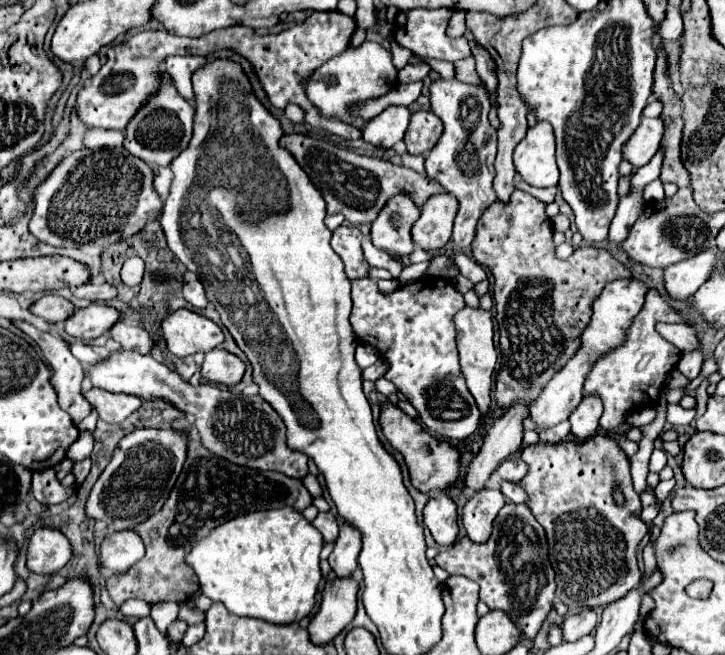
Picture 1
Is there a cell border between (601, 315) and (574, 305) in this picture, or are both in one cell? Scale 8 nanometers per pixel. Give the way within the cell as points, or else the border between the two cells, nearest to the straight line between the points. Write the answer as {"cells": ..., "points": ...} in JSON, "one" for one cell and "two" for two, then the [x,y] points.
{"cells":"two","points":[[550,381],[580,348],[580,337],[590,322],[592,305],[601,295],[604,287],[616,279],[631,276]]}

